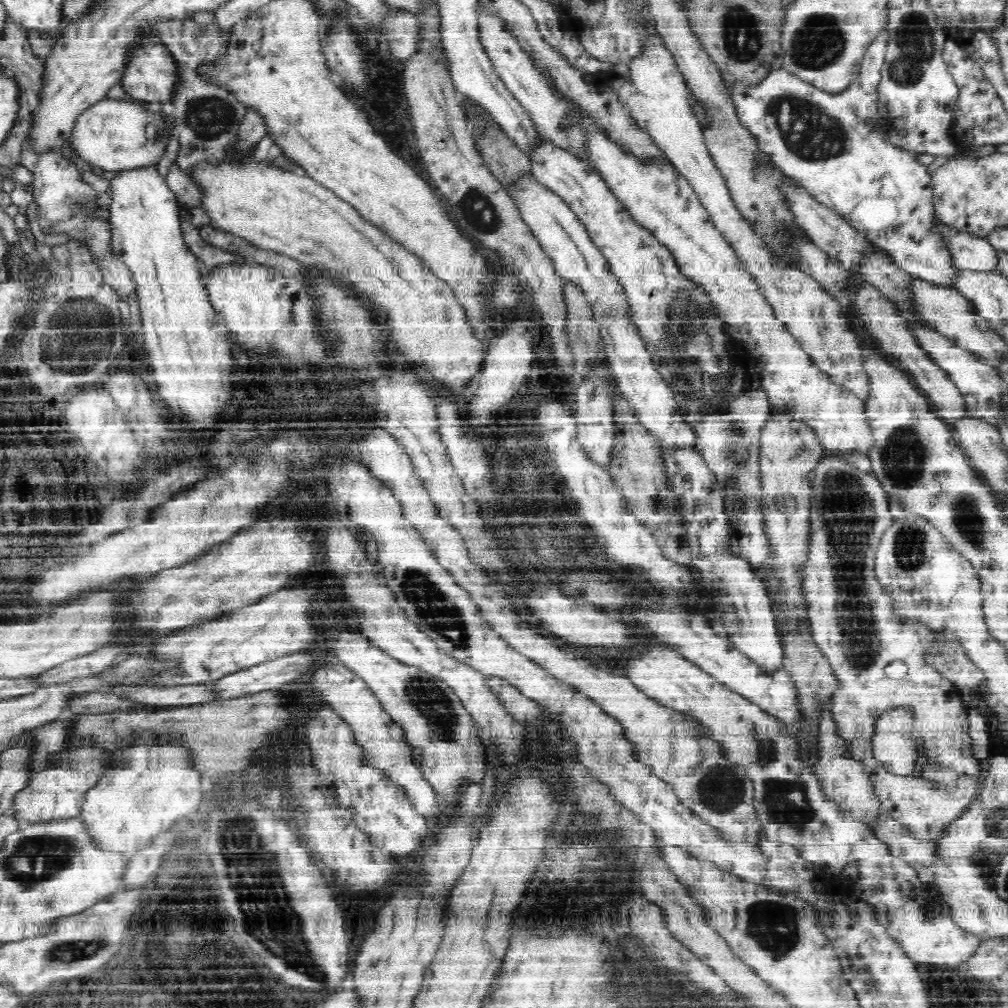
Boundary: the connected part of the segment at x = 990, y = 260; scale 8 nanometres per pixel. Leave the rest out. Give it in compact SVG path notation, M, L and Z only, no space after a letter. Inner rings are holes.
M944 225L939 230L947 237L948 246L955 256L956 268L962 271L999 273L999 251L987 239L956 234L956 231L948 230Z

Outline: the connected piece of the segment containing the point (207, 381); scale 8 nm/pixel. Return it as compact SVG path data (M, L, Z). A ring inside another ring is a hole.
M156 162L138 164L136 168L120 168L109 183L112 202L109 211L112 222L111 247L127 265L136 282L136 293L139 298L139 309L142 318L141 341L148 352L148 363L154 370L154 382L160 396L172 404L171 408L184 412L184 416L196 424L196 428L208 428L214 424L214 418L222 412L230 392L230 374L232 358L230 346L220 330L216 330L214 310L206 292L200 274L200 262L193 255L182 239L182 222L179 212L182 204L176 194L160 176Z

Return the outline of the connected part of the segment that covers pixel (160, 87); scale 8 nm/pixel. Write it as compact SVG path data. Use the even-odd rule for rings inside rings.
M144 25L136 28L136 40L125 49L124 68L121 75L120 84L124 92L133 99L145 101L154 107L158 102L168 106L171 98L171 91L175 86L174 59L168 53L168 49L158 42L153 32Z

